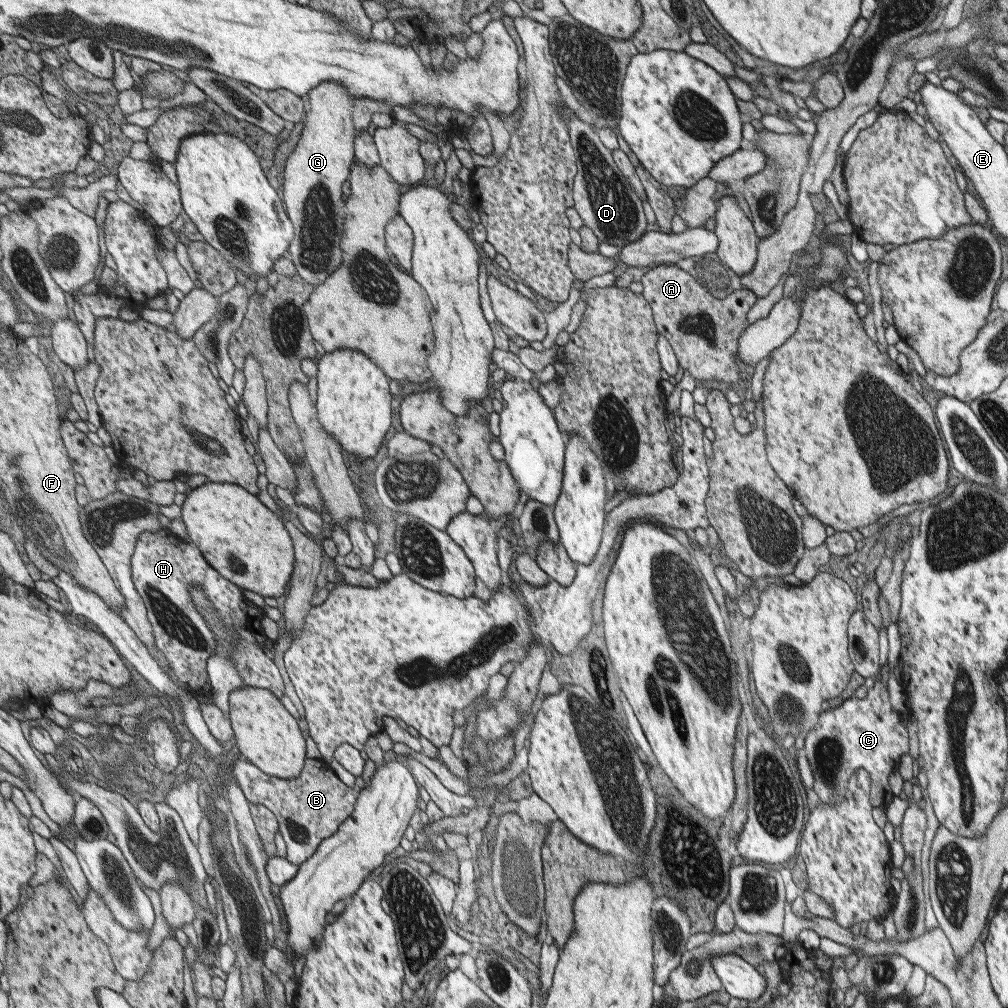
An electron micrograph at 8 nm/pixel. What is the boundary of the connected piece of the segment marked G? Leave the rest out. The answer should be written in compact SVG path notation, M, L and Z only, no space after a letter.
M321 82L310 95L310 109L305 114L302 137L287 160L287 168L283 174L283 182L279 182L284 192L284 203L290 219L295 221L298 235L291 243L291 256L294 266L305 281L315 288L323 284L329 274L333 274L344 261L342 238L346 213L346 197L343 194L343 184L350 180L351 167L354 162L354 137L352 106L354 98L347 87L333 82Z

